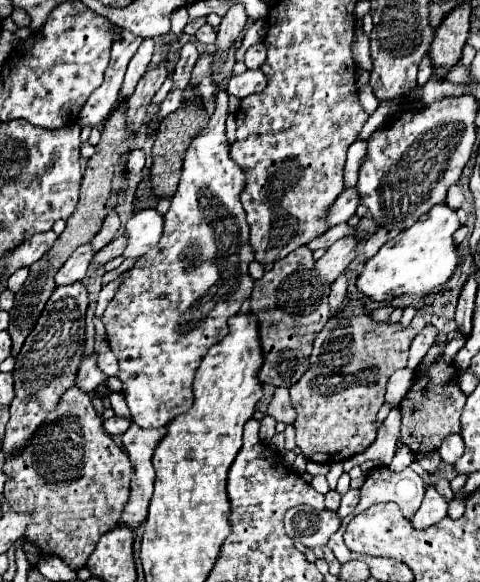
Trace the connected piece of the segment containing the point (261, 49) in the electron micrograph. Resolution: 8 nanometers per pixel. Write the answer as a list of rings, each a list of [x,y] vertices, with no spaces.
[[[257,42],[255,46],[249,46],[247,52],[245,52],[245,66],[253,68],[253,70],[259,68],[265,62],[265,52],[267,52],[267,48],[265,48],[263,42]]]

